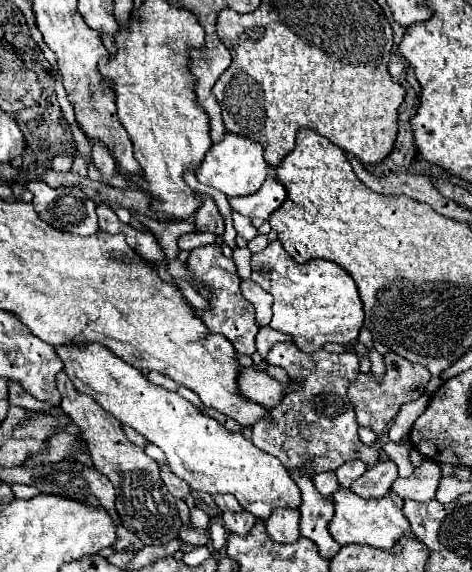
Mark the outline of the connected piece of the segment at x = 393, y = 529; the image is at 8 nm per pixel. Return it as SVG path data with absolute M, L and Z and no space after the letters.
M342 487L336 491L336 497L332 497L332 501L334 517L328 523L328 531L340 545L358 543L378 549L392 549L404 533L412 533L408 519L402 515L402 501L398 497L392 497L392 493L388 493L384 499L368 501L364 497L356 497L356 493Z

